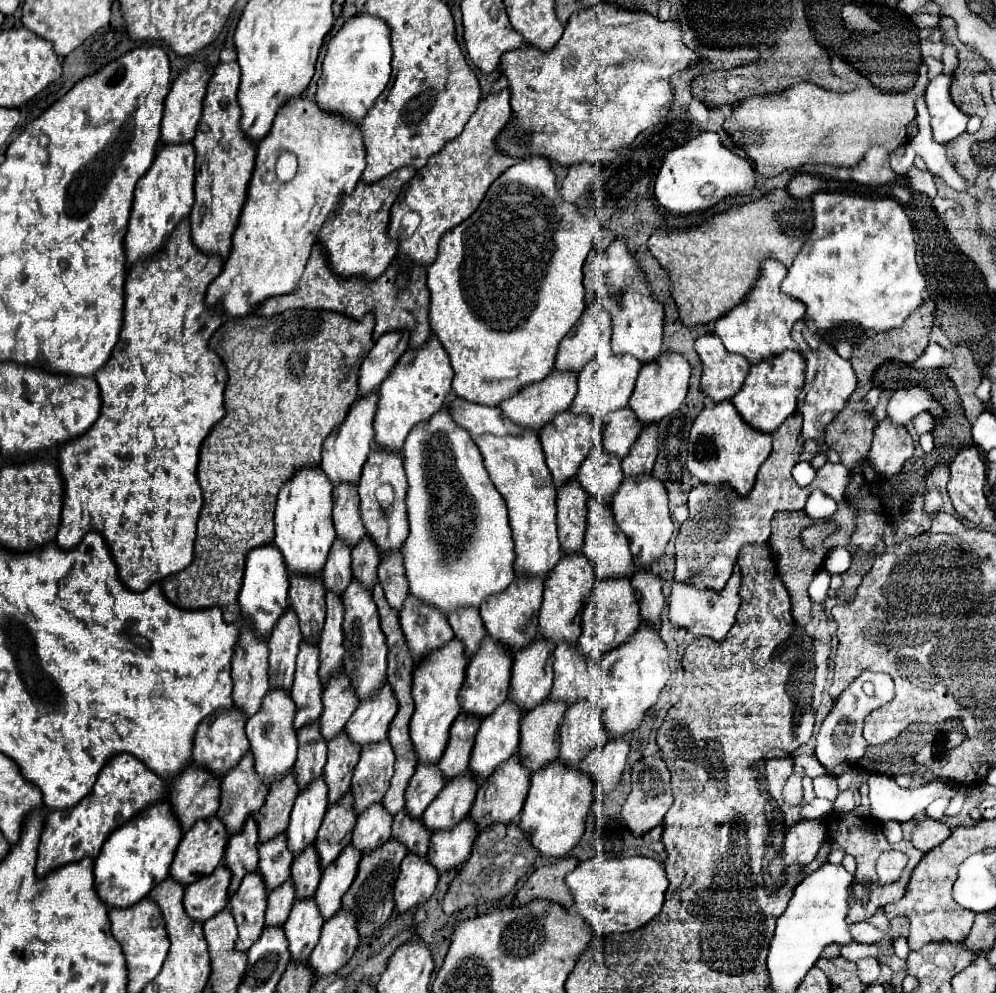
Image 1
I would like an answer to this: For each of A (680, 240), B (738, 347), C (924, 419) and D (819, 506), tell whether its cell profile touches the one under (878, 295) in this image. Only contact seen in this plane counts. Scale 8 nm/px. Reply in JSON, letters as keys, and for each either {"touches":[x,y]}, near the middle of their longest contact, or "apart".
{"A":{"touches":[808,236]},"B":{"touches":[790,296]},"C":"apart","D":"apart"}

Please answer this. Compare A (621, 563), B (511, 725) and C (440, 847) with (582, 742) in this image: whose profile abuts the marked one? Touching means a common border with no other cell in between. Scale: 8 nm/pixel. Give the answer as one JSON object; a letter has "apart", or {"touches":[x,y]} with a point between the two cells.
{"A":"apart","B":"apart","C":"apart"}

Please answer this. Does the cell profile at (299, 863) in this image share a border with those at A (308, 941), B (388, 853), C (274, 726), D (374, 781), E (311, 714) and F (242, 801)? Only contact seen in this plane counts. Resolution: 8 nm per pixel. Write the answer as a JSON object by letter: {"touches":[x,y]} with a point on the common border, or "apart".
{"A":{"touches":[305,896]},"B":"apart","C":"apart","D":"apart","E":"apart","F":"apart"}

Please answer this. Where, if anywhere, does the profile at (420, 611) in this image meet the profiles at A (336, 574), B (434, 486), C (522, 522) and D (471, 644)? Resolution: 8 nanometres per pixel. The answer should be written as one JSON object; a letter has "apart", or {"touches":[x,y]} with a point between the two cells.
{"A":"apart","B":{"touches":[429,603]},"C":"apart","D":{"touches":[450,625]}}

